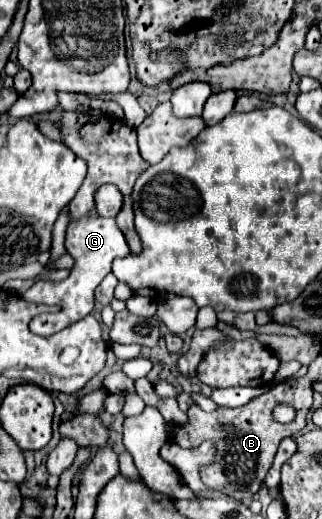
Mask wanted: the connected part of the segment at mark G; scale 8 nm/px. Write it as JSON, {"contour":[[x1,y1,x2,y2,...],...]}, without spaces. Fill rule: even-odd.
{"contour":[[88,213,88,217,80,217,80,221,70,221,66,229,66,251,74,255,74,267,70,275,60,283,38,281,28,291,22,293,24,299,42,305,58,305,60,311,52,315,38,315,30,321,30,329,36,335,48,337,58,333,60,329,80,321,94,309,94,289,100,285,104,275,110,273,110,265,116,257,126,257,130,253,122,231,118,229,114,219,104,219,96,213],[48,289,48,291,46,291]]}

